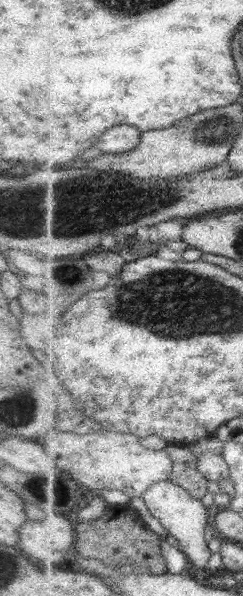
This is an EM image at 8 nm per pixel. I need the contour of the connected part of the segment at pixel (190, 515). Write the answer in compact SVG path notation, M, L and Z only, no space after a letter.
M169 481L157 482L147 489L144 502L153 516L178 542L179 548L189 557L191 568L203 570L211 558L209 550L209 508L182 486Z

